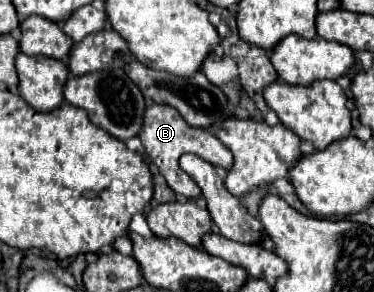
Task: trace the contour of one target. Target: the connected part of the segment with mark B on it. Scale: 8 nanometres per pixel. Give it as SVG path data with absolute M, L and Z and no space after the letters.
M151 104L147 108L147 112L145 112L145 126L143 126L141 134L139 134L139 140L143 142L143 146L145 146L151 162L159 166L159 172L165 176L169 188L175 194L185 196L187 200L199 198L201 196L201 188L193 182L193 178L189 178L189 174L185 174L179 168L177 156L189 152L189 154L195 154L195 156L207 160L209 164L221 166L225 170L229 170L229 166L233 164L233 154L219 142L217 136L213 136L209 130L201 130L201 128L189 126L185 122L185 118L181 118L179 110L175 110L171 106L165 106L165 104Z

